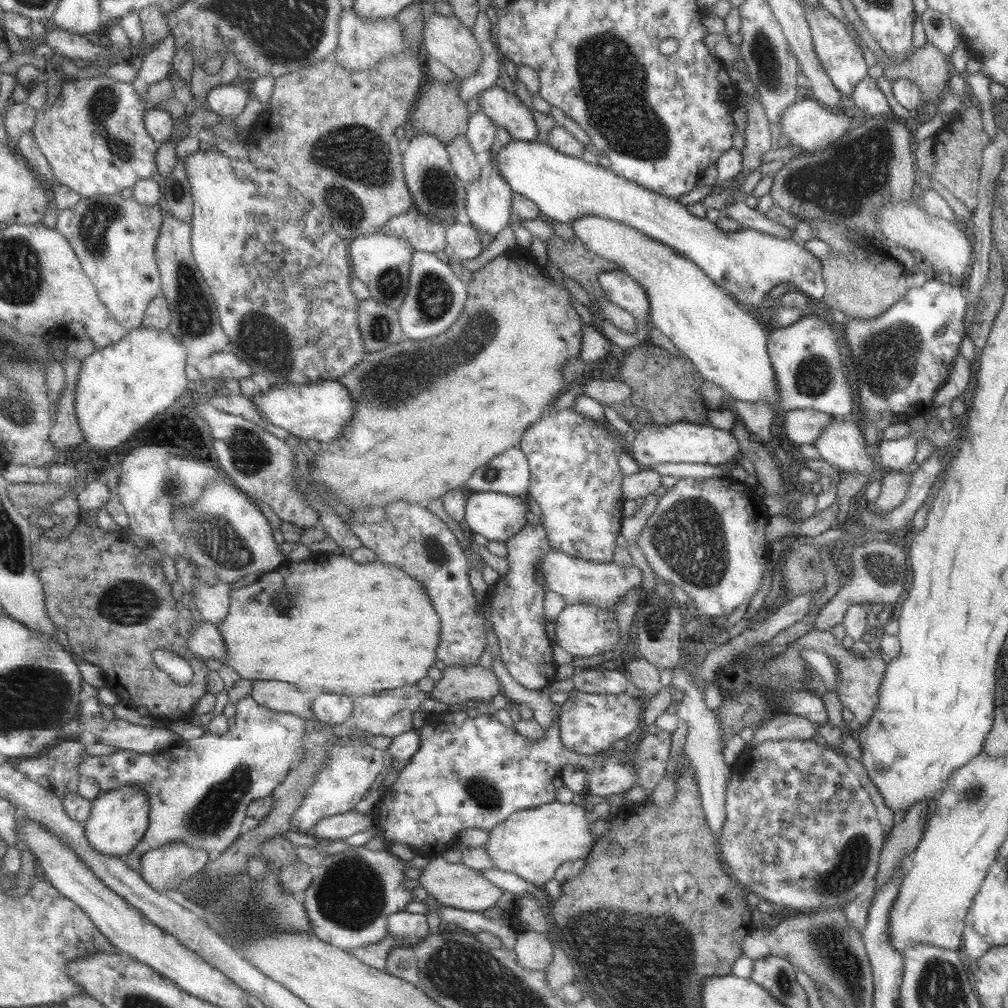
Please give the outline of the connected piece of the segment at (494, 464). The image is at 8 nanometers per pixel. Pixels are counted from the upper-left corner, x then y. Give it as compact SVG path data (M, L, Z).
M515 446L476 470L467 488L471 493L493 491L525 497L530 494L531 477L525 451Z

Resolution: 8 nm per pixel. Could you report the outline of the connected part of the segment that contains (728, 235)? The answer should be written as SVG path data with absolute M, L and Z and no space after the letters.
M514 139L506 144L505 148L493 153L492 158L501 176L511 185L514 192L533 199L533 202L540 206L541 212L550 219L572 223L583 216L595 215L628 224L696 264L715 285L723 288L735 302L748 310L757 310L761 307L765 296L778 285L788 284L794 290L817 302L823 298L825 286L820 260L792 238L777 238L747 227L742 227L735 232L723 232L705 217L691 215L685 209L685 205L681 205L676 199L647 190L636 182L616 175L610 168L587 163L582 157L563 154L547 142Z

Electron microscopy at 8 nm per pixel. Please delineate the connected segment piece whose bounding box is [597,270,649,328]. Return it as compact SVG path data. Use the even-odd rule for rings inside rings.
M620 270L603 272L597 278L597 285L601 286L608 301L633 316L638 328L647 327L649 303L643 289L631 277Z

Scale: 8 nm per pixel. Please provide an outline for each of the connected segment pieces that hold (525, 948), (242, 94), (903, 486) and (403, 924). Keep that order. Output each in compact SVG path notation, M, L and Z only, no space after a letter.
M521 932L514 951L519 964L527 970L546 970L553 963L554 946L549 933Z
M217 85L210 89L207 94L208 108L221 116L239 116L247 102L252 98L252 94L241 86Z
M907 470L886 471L881 474L880 493L869 506L876 513L898 507L906 497L911 477Z
M406 910L389 915L388 929L391 934L398 936L402 946L419 944L421 940L430 934L426 914L411 913Z

